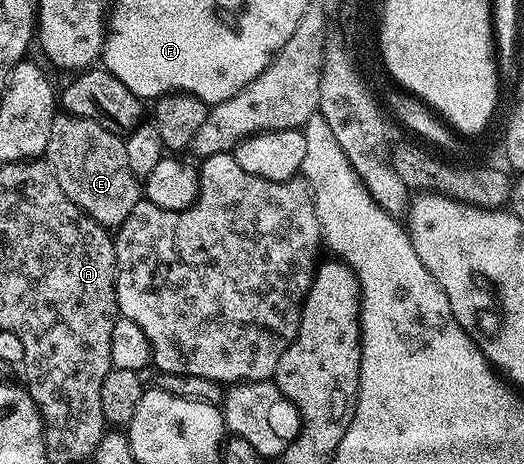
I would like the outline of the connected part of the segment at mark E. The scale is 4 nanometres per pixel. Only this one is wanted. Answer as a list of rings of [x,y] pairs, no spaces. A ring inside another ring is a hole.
[[[71,115],[57,116],[54,127],[50,127],[50,143],[46,154],[48,166],[54,171],[62,191],[66,191],[66,199],[70,199],[86,215],[90,215],[97,223],[105,227],[119,227],[134,211],[134,207],[142,199],[142,181],[130,171],[130,162],[126,159],[124,137],[118,133],[106,131],[96,121],[85,117]]]

